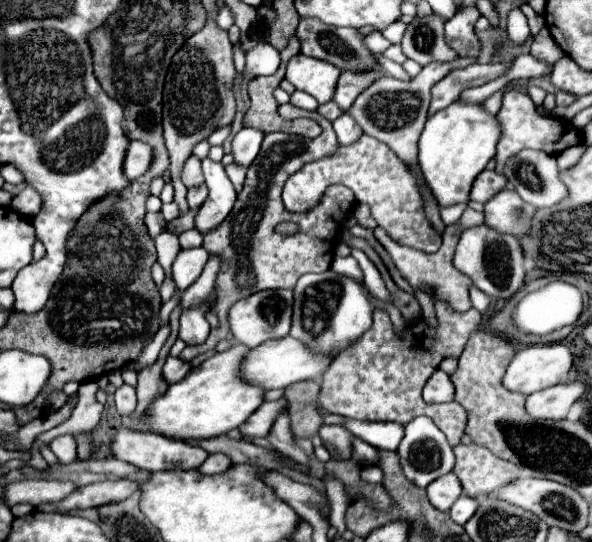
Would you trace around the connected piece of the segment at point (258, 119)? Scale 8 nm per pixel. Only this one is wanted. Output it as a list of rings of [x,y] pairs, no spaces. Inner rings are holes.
[[[292,34],[288,46],[280,52],[280,65],[276,74],[272,76],[256,76],[248,82],[248,94],[250,94],[250,108],[244,116],[244,126],[254,126],[256,130],[260,130],[262,134],[274,132],[274,130],[284,130],[284,132],[292,132],[292,134],[302,134],[306,138],[316,138],[320,134],[320,126],[314,120],[304,118],[304,122],[300,120],[282,120],[280,114],[276,112],[278,102],[274,100],[272,92],[274,88],[282,82],[284,72],[286,72],[286,62],[300,54],[300,40],[296,38],[296,34]]]

